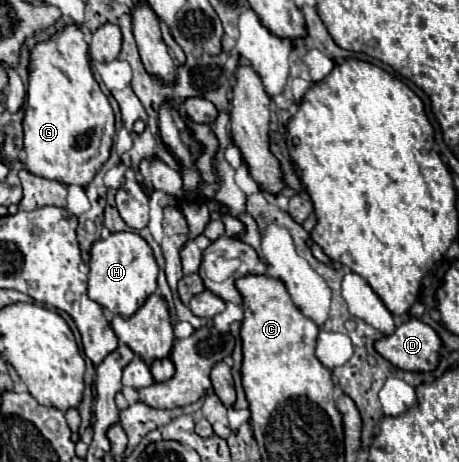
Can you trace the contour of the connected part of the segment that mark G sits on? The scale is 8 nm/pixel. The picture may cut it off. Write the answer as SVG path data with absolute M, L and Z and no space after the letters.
M76 24L66 26L62 32L54 34L50 40L40 42L32 50L30 64L30 84L26 92L26 112L24 112L24 152L26 170L38 174L46 180L62 182L64 186L88 186L96 172L110 156L112 136L114 136L114 114L108 98L100 90L92 76L88 60L88 44L82 38L82 30Z

